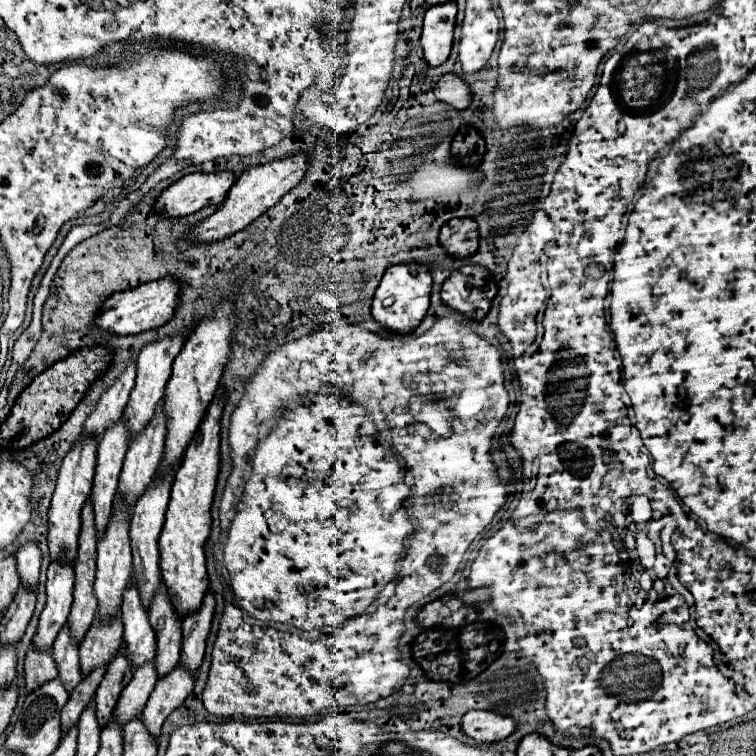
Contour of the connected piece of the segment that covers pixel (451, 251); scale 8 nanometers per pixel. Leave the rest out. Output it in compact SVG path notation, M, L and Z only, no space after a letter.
M453 218L447 224L443 224L439 234L439 244L455 260L469 258L477 252L477 246L479 246L477 244L479 232L475 230L477 230L477 224L473 218Z

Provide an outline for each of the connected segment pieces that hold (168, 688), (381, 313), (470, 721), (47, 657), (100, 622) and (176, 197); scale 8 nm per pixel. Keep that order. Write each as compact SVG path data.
M177 664L171 674L159 678L151 698L147 700L143 708L143 722L147 730L151 730L153 736L159 736L159 730L165 722L165 718L179 708L185 698L191 694L195 686L195 672L187 672L183 664Z
M417 262L409 264L397 264L387 268L375 298L371 306L371 316L377 324L383 324L383 328L395 332L395 334L411 334L423 320L427 308L429 308L429 292L431 292L431 274L429 268Z
M469 710L461 720L461 730L465 736L473 738L479 744L505 740L513 730L515 722L507 716L483 710Z
M31 644L27 656L25 656L25 682L27 682L27 690L35 690L41 684L57 678L59 670L57 664L53 660L51 648L49 650L39 650Z
M119 614L97 618L87 630L81 646L81 672L87 674L101 664L109 664L123 640L123 620Z
M231 172L215 174L187 174L165 188L153 202L153 210L163 218L179 218L193 214L205 206L221 204L233 186Z

